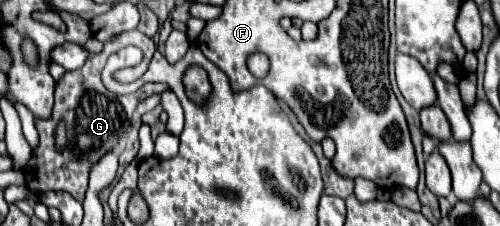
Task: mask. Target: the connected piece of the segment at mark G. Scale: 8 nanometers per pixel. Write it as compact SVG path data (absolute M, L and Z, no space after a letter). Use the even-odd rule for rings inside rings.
M139 30L123 32L123 34L113 36L109 42L105 42L105 48L101 54L91 56L79 70L67 72L61 76L61 80L55 82L53 118L35 120L35 126L39 132L39 146L33 150L33 156L23 170L27 188L31 192L45 194L49 190L65 190L73 198L83 200L91 164L95 164L107 150L111 150L117 144L117 140L125 134L125 128L127 128L127 124L131 124L129 120L131 120L137 104L145 96L161 94L163 90L167 90L167 84L145 84L133 94L117 96L101 84L101 70L109 58L109 54L113 54L125 46L137 46L137 48L143 48L143 52L155 52L155 44L149 36L141 34ZM59 120L65 120L67 138L69 138L69 144L61 154L55 152L55 140L53 140L53 130Z

